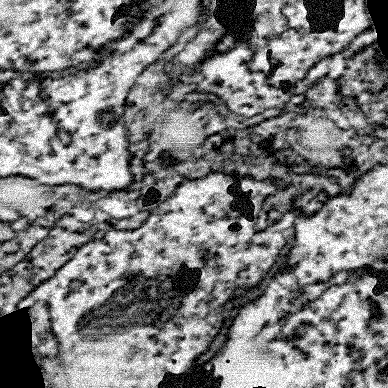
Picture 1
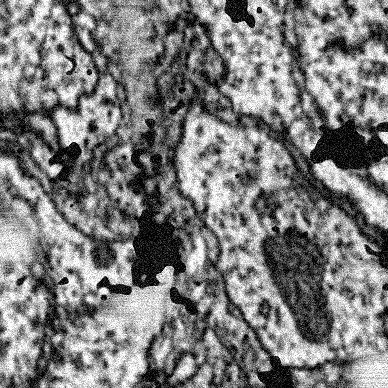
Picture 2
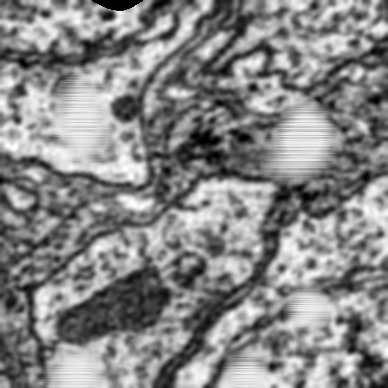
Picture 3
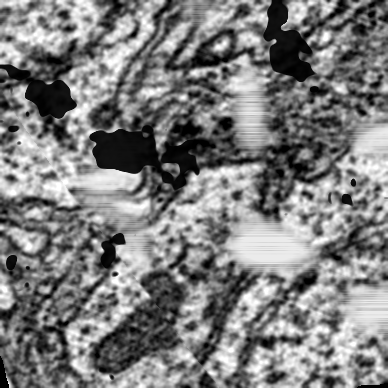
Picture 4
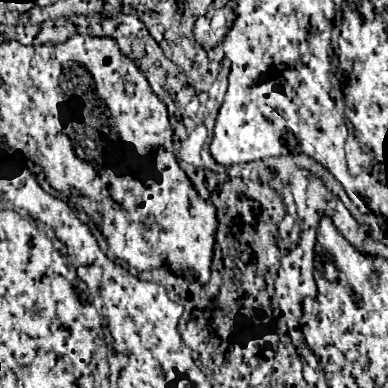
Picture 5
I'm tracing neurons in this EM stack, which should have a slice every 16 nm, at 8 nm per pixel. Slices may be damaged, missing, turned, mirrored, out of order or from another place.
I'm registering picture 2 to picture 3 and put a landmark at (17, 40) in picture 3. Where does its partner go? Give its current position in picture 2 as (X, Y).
(26, 358)

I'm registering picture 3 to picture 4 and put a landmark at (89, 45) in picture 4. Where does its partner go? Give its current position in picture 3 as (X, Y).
(125, 36)

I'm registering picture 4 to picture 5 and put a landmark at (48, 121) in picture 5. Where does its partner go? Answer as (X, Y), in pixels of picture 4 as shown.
(159, 372)

